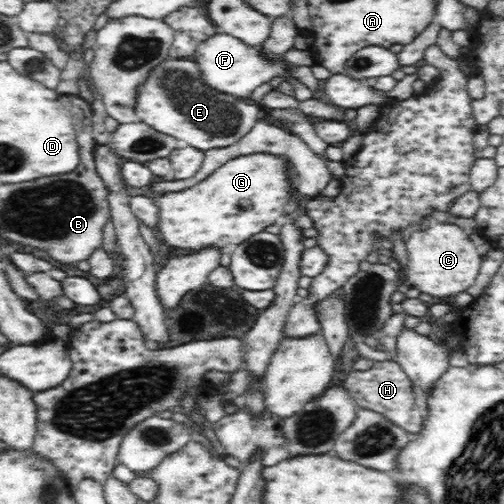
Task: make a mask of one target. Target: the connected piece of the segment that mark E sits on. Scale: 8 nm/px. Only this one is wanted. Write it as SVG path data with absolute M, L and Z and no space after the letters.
M192 58L164 60L139 88L136 115L154 130L203 152L236 144L265 115L265 109L259 104L247 104L243 98L212 91L198 76L200 69L196 68Z

